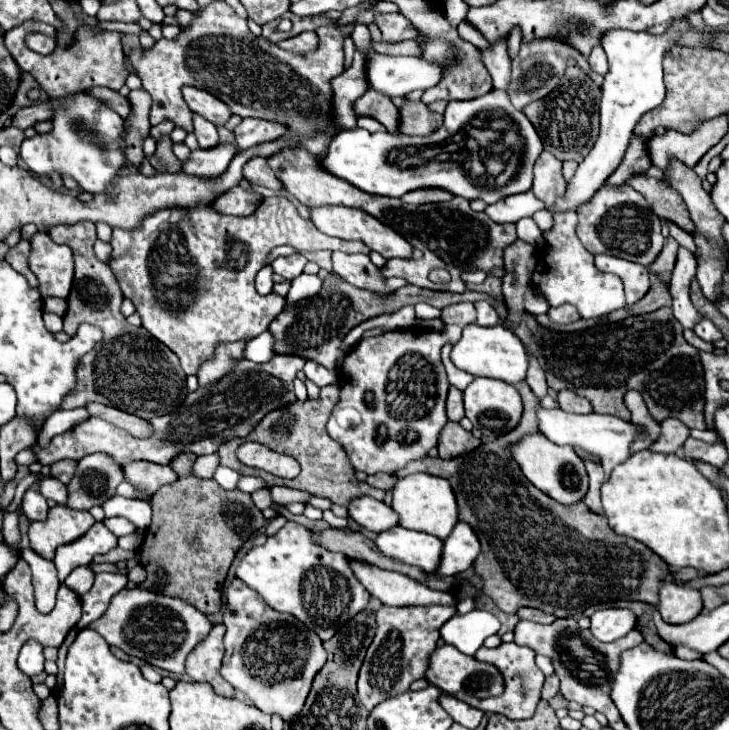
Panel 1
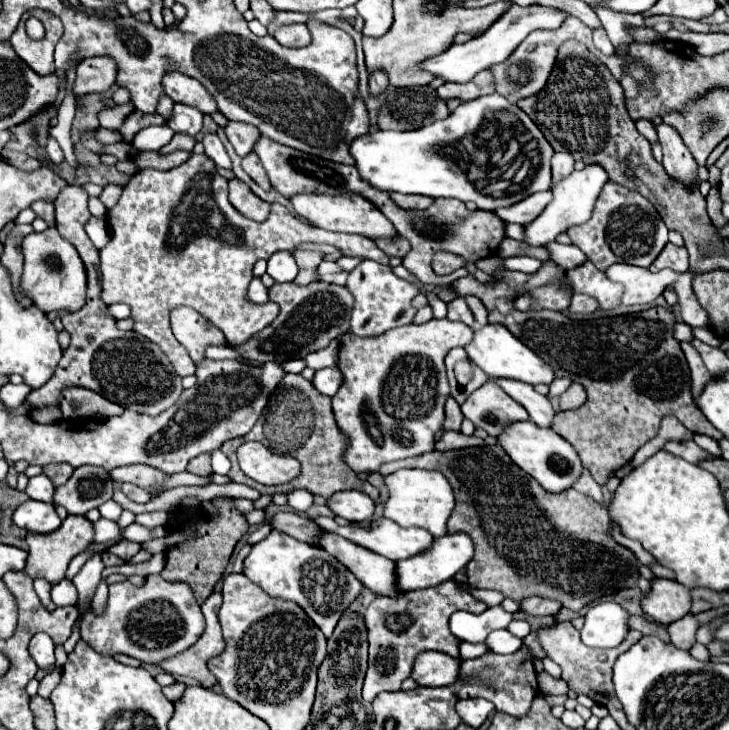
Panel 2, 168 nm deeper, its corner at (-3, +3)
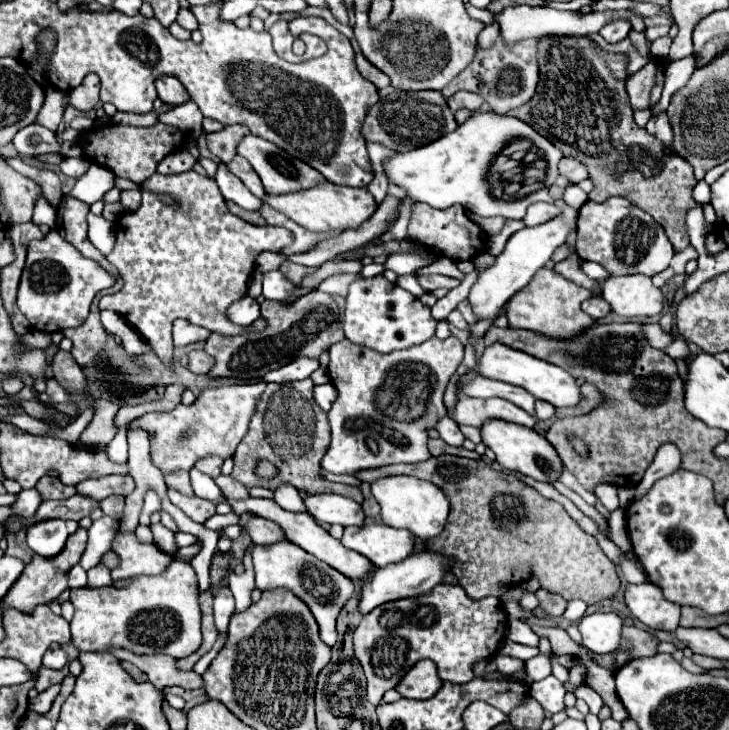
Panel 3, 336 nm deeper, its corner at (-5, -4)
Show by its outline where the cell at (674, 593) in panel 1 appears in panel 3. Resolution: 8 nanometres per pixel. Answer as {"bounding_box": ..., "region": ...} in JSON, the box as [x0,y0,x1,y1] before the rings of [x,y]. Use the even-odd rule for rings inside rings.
{"bounding_box":[624,581,680,631],"region":[[[646,581],[640,585],[628,585],[624,591],[624,601],[632,615],[650,629],[674,631],[680,619],[680,607],[662,597],[660,587]]]}

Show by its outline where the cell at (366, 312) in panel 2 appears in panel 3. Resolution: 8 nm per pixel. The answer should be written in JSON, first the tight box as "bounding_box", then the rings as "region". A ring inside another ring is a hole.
{"bounding_box":[344,275,436,353],"region":[[[382,275],[372,279],[356,279],[346,297],[344,309],[344,333],[352,343],[370,347],[378,353],[390,353],[398,349],[408,349],[420,345],[434,337],[436,319],[430,313],[430,307],[422,305],[418,297],[404,291],[396,283],[386,281]]]}

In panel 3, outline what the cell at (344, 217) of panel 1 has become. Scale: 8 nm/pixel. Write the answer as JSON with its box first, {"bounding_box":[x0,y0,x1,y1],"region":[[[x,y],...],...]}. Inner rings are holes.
{"bounding_box":[266,183,376,231],"region":[[[322,183],[310,189],[286,193],[286,195],[266,195],[266,203],[274,207],[276,211],[284,213],[298,225],[310,229],[310,231],[346,231],[346,229],[356,229],[360,227],[374,211],[376,211],[376,201],[366,189],[354,189],[354,187],[340,187],[334,183]]]}

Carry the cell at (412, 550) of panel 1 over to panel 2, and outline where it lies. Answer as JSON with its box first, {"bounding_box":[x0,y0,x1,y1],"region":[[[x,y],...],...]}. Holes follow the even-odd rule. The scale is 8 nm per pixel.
{"bounding_box":[338,518,434,562],"region":[[[378,518],[372,524],[340,526],[338,534],[394,562],[416,556],[422,548],[430,548],[434,542],[430,532],[422,528],[402,528],[388,518]]]}

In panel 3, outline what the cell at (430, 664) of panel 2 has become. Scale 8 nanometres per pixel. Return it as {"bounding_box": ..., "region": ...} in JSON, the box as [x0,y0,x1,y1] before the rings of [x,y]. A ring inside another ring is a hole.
{"bounding_box":[396,659,442,699],"region":[[[424,659],[404,675],[402,683],[396,685],[396,691],[408,699],[430,699],[440,687],[442,681],[436,673],[436,665]]]}

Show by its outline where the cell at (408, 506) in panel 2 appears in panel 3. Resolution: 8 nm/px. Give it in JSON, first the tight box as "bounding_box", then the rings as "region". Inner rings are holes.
{"bounding_box":[370,475,450,539],"region":[[[390,475],[384,479],[376,479],[370,485],[370,491],[374,499],[380,503],[382,521],[390,527],[406,529],[420,539],[432,539],[446,525],[450,503],[446,495],[438,487],[434,487],[434,483],[428,483],[410,475]]]}

